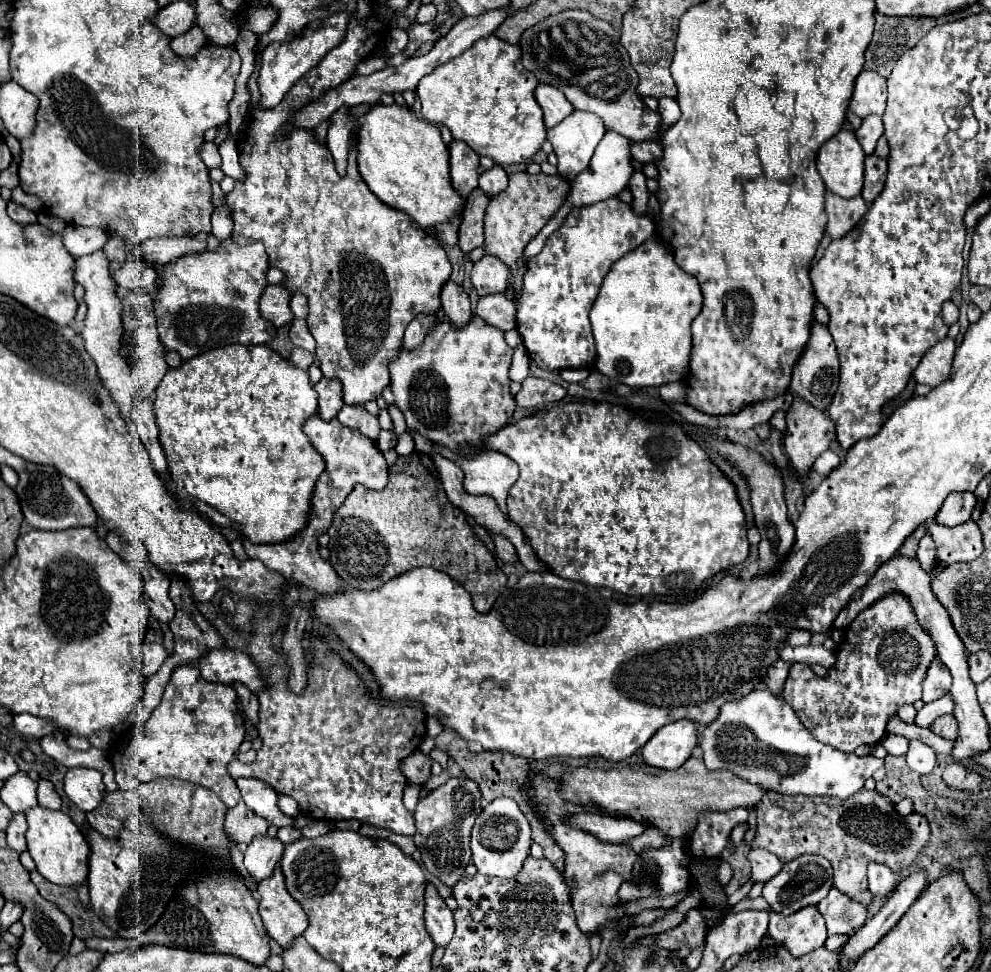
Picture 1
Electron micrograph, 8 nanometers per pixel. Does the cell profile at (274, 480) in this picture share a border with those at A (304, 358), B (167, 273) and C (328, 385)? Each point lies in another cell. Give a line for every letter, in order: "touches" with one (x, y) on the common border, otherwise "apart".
A: touches (297, 365)
B: touches (225, 345)
C: touches (317, 397)

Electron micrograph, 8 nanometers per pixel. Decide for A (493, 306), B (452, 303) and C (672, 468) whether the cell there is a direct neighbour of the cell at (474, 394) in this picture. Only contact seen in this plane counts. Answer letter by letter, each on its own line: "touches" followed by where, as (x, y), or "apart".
A: touches (488, 323)
B: touches (457, 328)
C: touches (493, 432)

